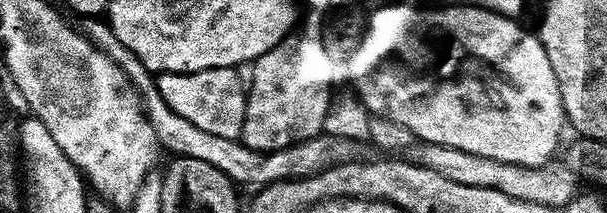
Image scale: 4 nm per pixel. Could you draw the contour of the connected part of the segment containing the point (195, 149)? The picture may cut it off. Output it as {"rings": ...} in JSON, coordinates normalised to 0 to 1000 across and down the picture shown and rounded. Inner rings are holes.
{"rings":[[[166,113],[152,150],[150,169],[148,183],[203,338],[204,362],[224,423],[237,516],[237,545],[242,549],[247,587],[252,592],[264,681],[273,709],[275,700],[282,704],[282,718],[287,728],[329,742],[334,761],[356,779],[356,789],[390,864],[432,873],[463,845],[499,840],[504,826],[530,808],[552,765],[572,765],[593,728],[591,704],[595,695],[588,667],[537,629],[522,634],[504,667],[496,667],[470,700],[430,718],[410,700],[395,662],[364,648],[362,634],[329,610],[318,573],[298,554],[285,512],[277,502],[272,469],[265,460],[262,399],[254,352],[244,333],[242,315],[209,221],[199,211],[199,197],[193,188],[178,117]]]}

